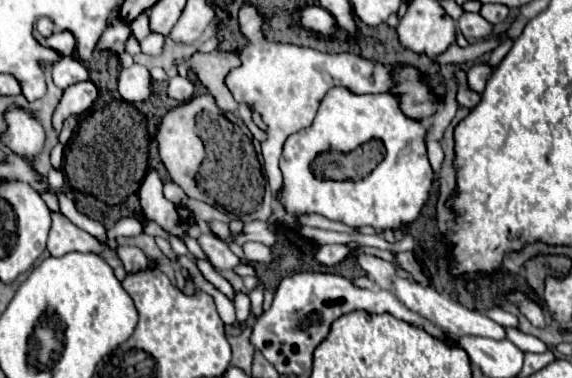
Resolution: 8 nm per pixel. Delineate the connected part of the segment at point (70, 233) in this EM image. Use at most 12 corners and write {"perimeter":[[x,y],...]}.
{"perimeter":[[53,214],[47,250],[101,254],[119,248],[113,238],[99,240]]}

